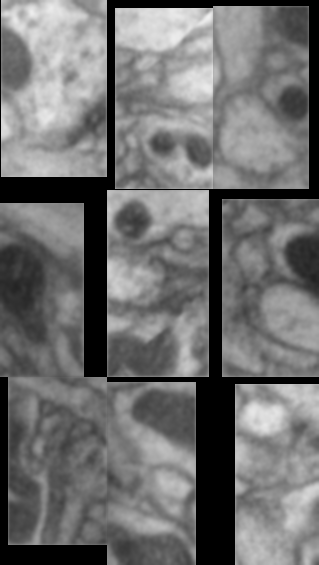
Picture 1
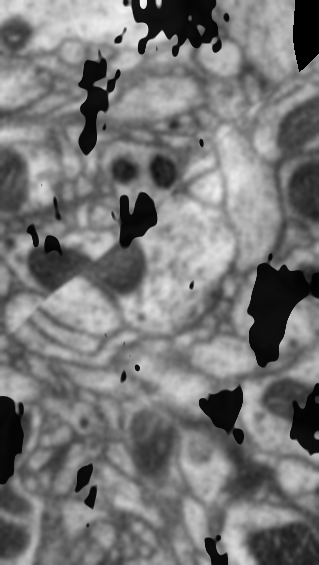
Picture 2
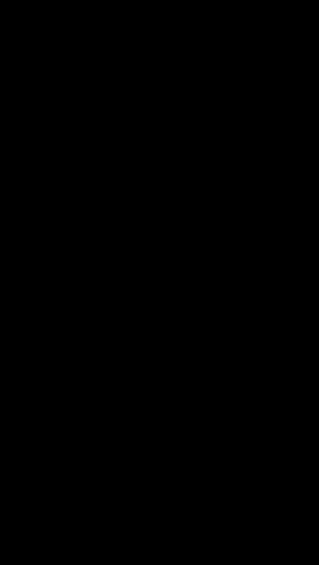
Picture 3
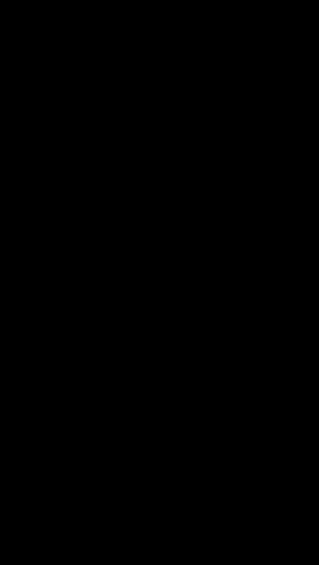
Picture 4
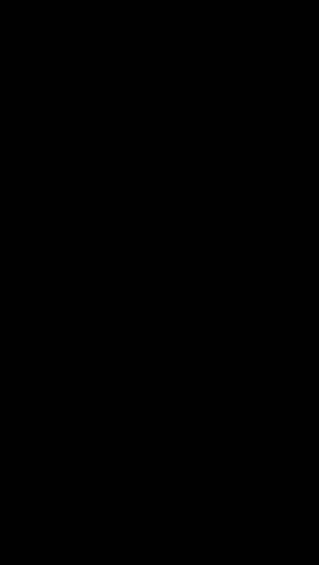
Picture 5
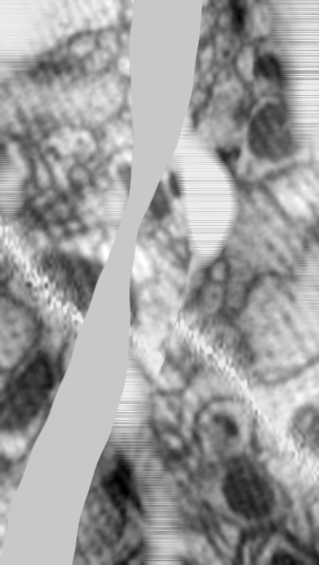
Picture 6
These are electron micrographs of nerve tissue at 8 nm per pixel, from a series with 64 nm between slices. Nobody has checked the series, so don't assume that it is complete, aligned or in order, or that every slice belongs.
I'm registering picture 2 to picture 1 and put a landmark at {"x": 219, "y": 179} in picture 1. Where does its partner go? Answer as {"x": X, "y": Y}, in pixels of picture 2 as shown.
{"x": 233, "y": 353}

